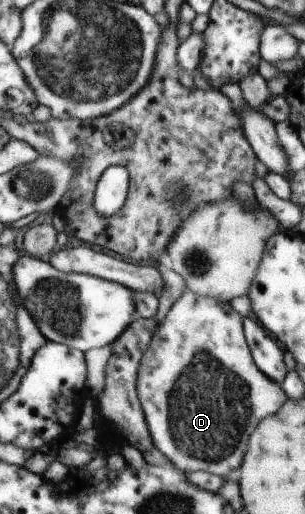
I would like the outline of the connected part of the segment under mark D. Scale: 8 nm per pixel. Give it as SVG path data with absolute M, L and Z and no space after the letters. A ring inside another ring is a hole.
M190 289L172 306L164 322L157 326L151 347L145 352L145 356L141 362L137 389L139 390L139 396L150 432L152 432L152 436L154 436L154 444L158 446L158 450L164 452L164 455L170 462L176 464L178 469L181 469L185 473L202 471L223 478L228 478L228 472L230 472L230 470L238 469L238 464L241 464L241 460L245 456L244 450L246 450L249 436L256 430L257 424L260 423L265 416L273 415L288 399L286 392L283 391L282 384L267 377L257 365L254 364L251 352L246 348L246 342L244 342L244 336L242 336L242 320L240 320L240 315L230 306L230 303L194 294L194 291Z

